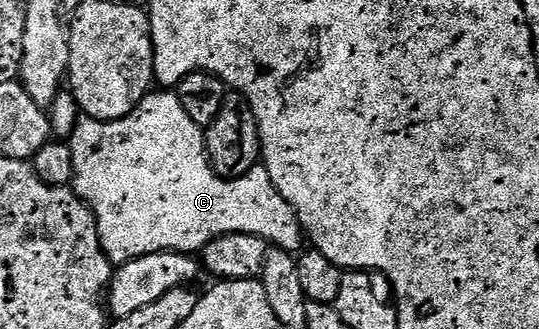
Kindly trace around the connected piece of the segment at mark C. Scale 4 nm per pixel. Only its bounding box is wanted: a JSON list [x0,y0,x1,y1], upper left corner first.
[69,92,305,267]

